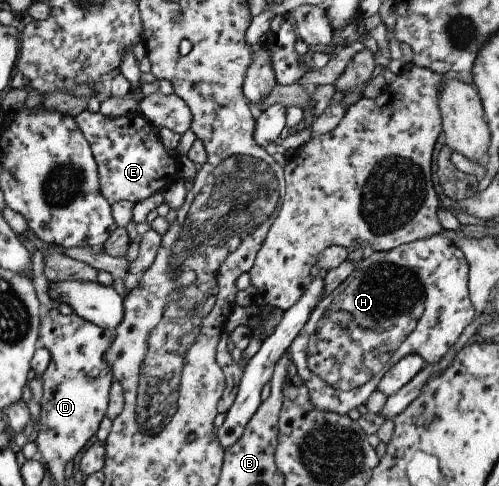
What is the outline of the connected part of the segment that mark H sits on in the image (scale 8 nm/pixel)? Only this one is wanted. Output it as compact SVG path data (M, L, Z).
M433 235L433 237L426 237L425 239L418 239L411 243L406 243L391 249L391 251L373 252L368 251L360 261L358 261L353 267L353 271L345 277L345 279L329 292L329 295L325 295L323 299L319 300L319 303L311 309L309 317L305 322L305 325L299 329L299 333L295 336L295 339L291 341L289 347L287 347L287 355L289 355L289 362L295 365L297 375L301 378L304 385L309 391L309 400L311 401L311 407L315 407L317 411L329 411L331 413L337 413L337 415L346 415L349 409L359 407L367 401L367 397L372 391L376 390L379 383L379 379L383 376L385 371L392 365L395 365L399 359L407 355L421 355L424 363L438 362L459 337L459 334L467 327L477 316L476 311L471 305L466 281L468 277L468 263L463 253L443 235Z

